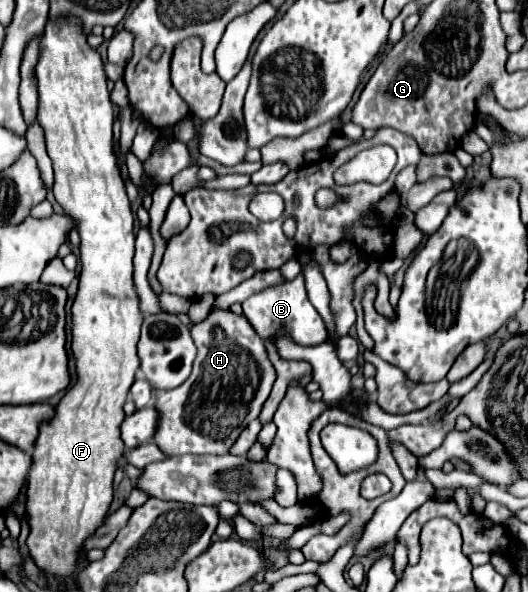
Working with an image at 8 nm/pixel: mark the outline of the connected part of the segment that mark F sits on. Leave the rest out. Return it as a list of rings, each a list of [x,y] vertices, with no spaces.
[[[76,16],[48,18],[40,36],[40,58],[34,74],[38,80],[38,124],[46,136],[46,150],[54,164],[54,198],[62,210],[74,220],[80,234],[80,284],[72,304],[72,354],[76,360],[76,382],[64,392],[62,400],[54,406],[54,416],[40,424],[40,432],[34,444],[32,468],[28,474],[28,516],[30,534],[28,550],[32,560],[46,572],[66,576],[76,570],[82,542],[92,534],[106,518],[112,502],[112,478],[116,462],[122,458],[122,440],[118,426],[124,420],[124,402],[136,372],[140,370],[140,358],[136,344],[140,338],[140,298],[134,288],[134,216],[130,200],[118,170],[118,160],[112,150],[112,124],[114,104],[106,88],[104,62],[96,48],[92,48],[82,30],[82,20]]]

